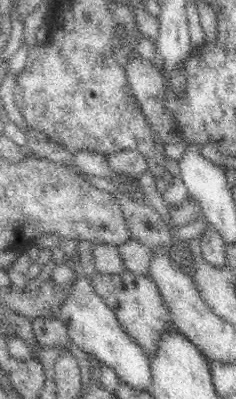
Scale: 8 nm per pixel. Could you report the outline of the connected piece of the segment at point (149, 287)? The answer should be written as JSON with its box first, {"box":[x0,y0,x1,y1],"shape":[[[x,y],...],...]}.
{"box":[90,272,171,358],"shape":[[[98,272],[90,280],[96,294],[104,299],[108,308],[115,312],[116,320],[124,333],[141,348],[149,358],[156,353],[157,341],[171,324],[170,313],[164,306],[162,297],[152,279],[146,274],[136,272],[118,272],[115,275],[102,275]]]}

